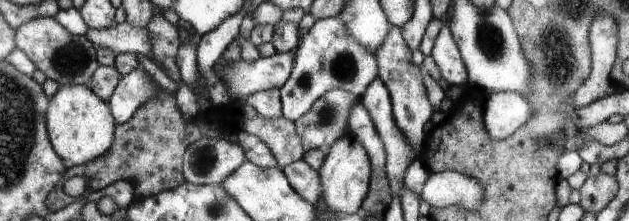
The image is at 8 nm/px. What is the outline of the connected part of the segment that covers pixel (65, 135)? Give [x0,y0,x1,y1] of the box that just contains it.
[47,85,117,167]

